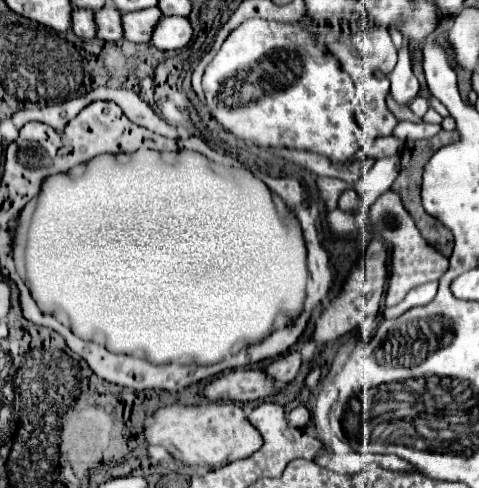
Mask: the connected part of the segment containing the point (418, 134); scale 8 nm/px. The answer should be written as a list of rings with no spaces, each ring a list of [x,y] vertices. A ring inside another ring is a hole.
[[[410,121],[398,122],[398,126],[394,128],[394,136],[400,140],[422,140],[428,139],[438,134],[442,130],[440,124],[429,123],[412,123]]]

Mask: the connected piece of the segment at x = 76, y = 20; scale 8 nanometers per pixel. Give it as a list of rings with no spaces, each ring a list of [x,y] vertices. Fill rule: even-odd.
[[[74,8],[74,12],[72,12],[72,32],[80,38],[96,38],[94,12]]]

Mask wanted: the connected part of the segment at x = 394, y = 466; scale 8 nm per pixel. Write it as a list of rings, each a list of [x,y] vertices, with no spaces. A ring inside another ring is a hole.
[[[392,454],[376,456],[376,462],[380,462],[380,466],[382,466],[384,470],[392,470],[392,472],[420,472],[416,466],[406,464],[406,460],[402,460],[402,458],[398,458],[398,456],[392,456]]]

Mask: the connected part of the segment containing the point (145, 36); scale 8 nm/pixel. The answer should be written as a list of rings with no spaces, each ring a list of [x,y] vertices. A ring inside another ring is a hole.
[[[146,8],[146,10],[138,10],[138,12],[130,12],[124,14],[124,38],[130,42],[150,42],[152,32],[156,28],[156,24],[160,22],[162,12],[160,8]]]

